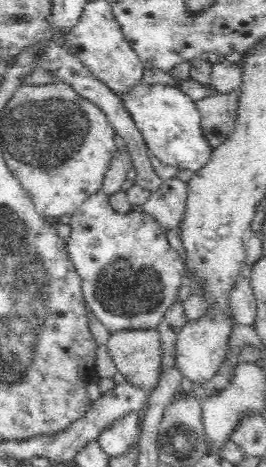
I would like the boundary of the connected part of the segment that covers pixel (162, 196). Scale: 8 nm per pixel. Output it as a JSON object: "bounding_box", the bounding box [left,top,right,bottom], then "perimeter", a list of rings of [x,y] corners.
{"bounding_box":[140,178,188,230],"perimeter":[[[171,178],[163,181],[157,192],[151,193],[140,210],[155,217],[163,230],[178,230],[183,221],[187,198],[188,184],[179,178]]]}

